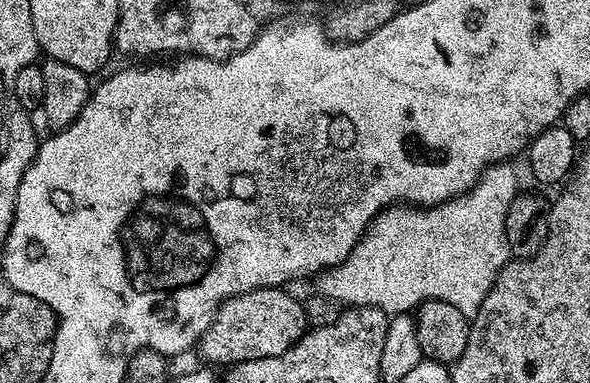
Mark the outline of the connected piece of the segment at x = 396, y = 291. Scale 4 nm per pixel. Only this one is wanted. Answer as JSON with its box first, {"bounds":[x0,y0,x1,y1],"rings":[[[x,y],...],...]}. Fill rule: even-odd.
{"bounds":[317,163,520,319],"rings":[[[510,163],[488,165],[472,188],[458,197],[441,201],[439,205],[411,207],[399,203],[377,213],[366,228],[366,233],[342,263],[317,274],[317,292],[343,307],[371,305],[384,310],[387,315],[410,313],[417,310],[424,301],[443,301],[452,303],[456,311],[472,319],[478,314],[480,303],[484,295],[488,295],[498,272],[512,260],[505,234],[505,215],[509,205],[520,193],[518,177],[512,166]]]}

